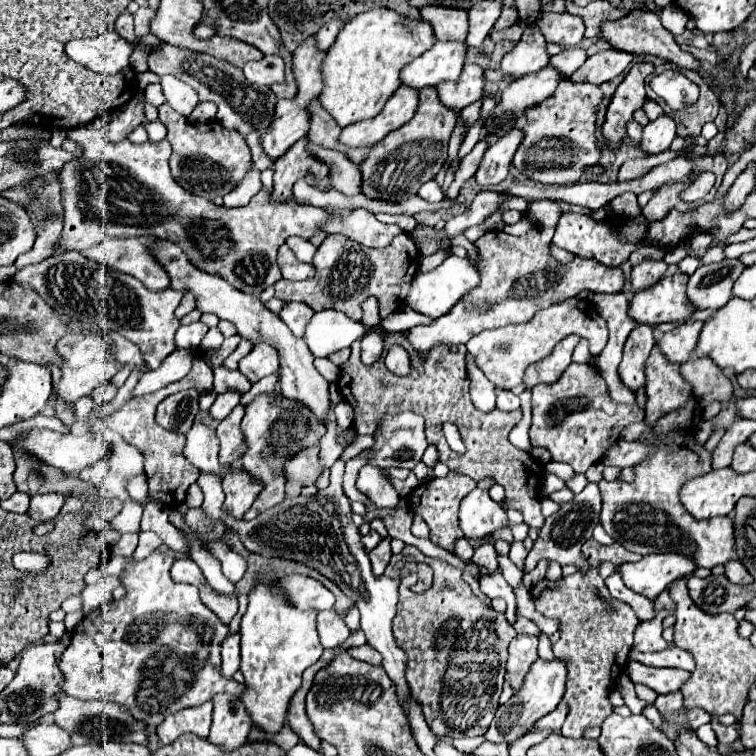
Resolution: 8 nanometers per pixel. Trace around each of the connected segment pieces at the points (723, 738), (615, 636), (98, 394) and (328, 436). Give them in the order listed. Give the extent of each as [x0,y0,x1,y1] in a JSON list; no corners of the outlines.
[[712,718,738,744],[530,538,642,738],[94,382,118,406],[320,424,342,468]]

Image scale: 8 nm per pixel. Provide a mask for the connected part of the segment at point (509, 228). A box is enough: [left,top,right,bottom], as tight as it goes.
[502,217,535,236]

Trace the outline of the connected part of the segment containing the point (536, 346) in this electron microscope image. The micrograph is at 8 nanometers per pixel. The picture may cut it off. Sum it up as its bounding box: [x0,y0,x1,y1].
[466,298,608,388]

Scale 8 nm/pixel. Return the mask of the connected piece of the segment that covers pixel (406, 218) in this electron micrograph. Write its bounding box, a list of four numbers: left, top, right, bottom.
[376,213,417,232]

